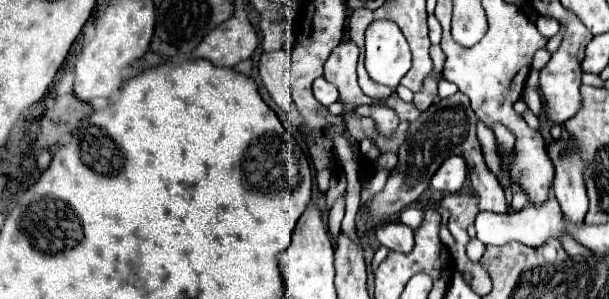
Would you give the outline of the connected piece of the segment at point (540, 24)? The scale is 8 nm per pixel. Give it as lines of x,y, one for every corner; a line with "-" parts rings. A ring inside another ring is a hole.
537,17
537,29
541,35
545,35
547,39
555,37
559,33
559,23
555,19
549,19
549,17

